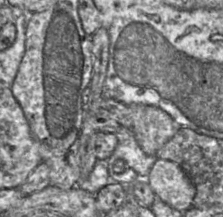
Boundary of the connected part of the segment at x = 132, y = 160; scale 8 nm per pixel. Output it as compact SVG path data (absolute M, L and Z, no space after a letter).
M130 138L119 142L112 155L105 159L105 162L108 167L113 168L114 162L118 159L125 161L141 179L146 179L158 157L144 153L135 138Z

